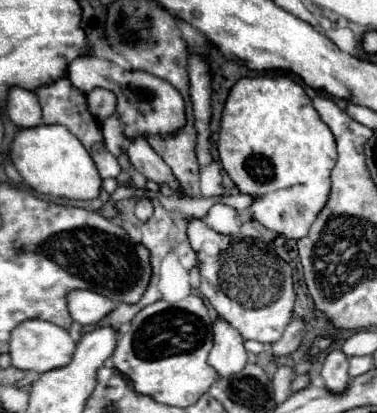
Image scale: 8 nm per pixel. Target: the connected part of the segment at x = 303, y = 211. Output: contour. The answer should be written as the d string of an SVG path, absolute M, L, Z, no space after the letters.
M285 74L237 80L225 100L217 150L221 166L227 170L239 192L255 196L255 202L249 208L251 218L259 220L265 228L293 240L299 240L309 232L311 222L317 218L323 202L327 202L331 188L329 176L337 162L337 148L335 136L319 118L301 84Z

